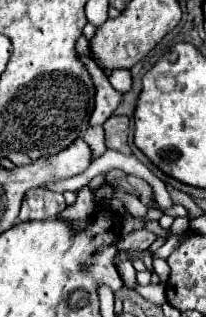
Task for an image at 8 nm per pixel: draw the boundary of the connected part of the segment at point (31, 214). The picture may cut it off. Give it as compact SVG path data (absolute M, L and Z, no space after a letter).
M32 188L26 192L22 200L22 208L18 214L20 222L30 222L30 220L50 220L56 214L60 214L66 208L64 196L44 188Z

